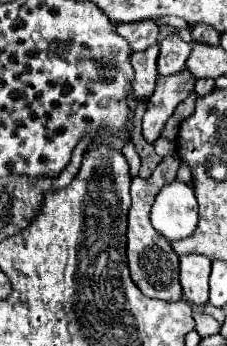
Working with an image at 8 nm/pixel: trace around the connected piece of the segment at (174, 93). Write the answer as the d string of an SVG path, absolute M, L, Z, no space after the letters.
M183 69L181 73L171 73L169 77L159 77L157 79L157 87L155 93L149 99L149 107L147 113L143 117L143 137L147 141L155 141L167 119L173 115L175 107L185 101L185 97L189 97L189 93L193 93L195 87L195 77L193 73L189 73L189 69Z

